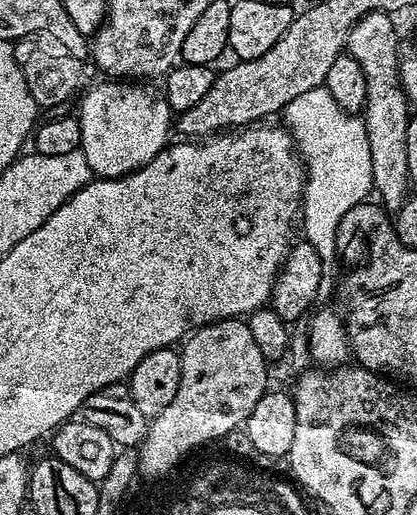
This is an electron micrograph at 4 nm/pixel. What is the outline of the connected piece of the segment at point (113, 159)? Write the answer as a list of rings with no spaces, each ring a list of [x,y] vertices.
[[[106,82],[110,84],[98,84],[95,88],[87,87],[81,93],[82,109],[76,112],[82,131],[81,151],[84,158],[88,158],[88,166],[91,173],[98,178],[112,176],[127,176],[129,172],[135,172],[143,168],[156,154],[167,147],[172,136],[172,113],[170,103],[165,95],[154,88],[149,88],[146,82]]]

